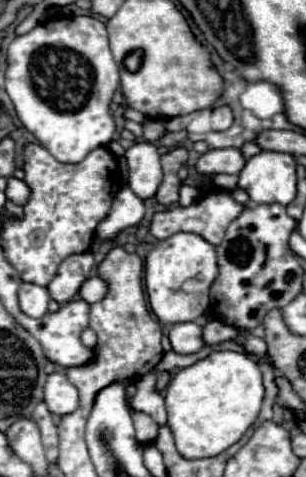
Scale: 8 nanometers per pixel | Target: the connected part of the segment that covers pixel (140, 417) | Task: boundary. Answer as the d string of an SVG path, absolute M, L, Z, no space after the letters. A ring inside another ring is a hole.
M132 413L132 419L136 427L136 439L140 443L152 443L158 435L158 423L146 413Z

